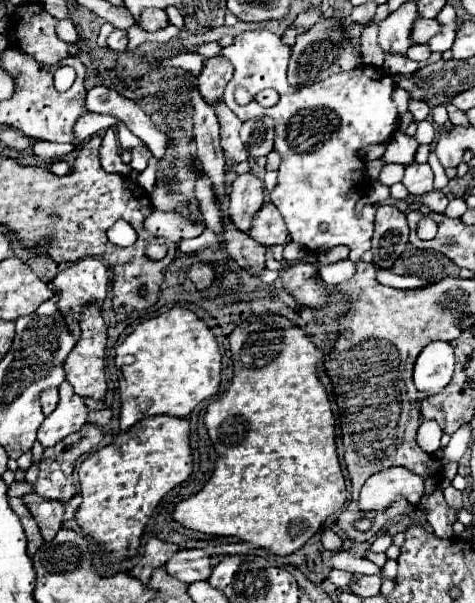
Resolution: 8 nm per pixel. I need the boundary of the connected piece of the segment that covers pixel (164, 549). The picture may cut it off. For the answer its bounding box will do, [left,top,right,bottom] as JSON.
[130,538,178,584]

